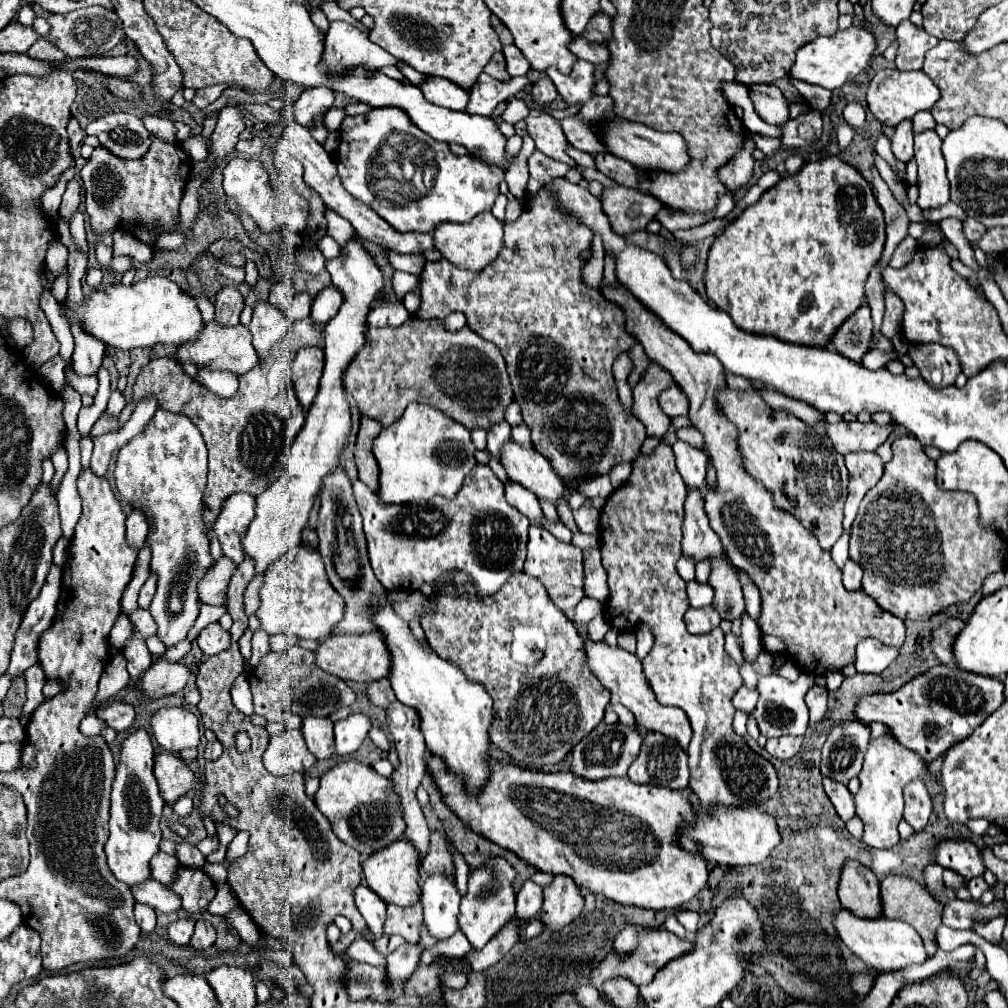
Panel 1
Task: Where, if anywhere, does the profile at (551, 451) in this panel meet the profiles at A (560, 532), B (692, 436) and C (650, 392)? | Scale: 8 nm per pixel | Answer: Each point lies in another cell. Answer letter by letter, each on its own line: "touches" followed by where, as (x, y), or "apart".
A: apart
B: apart
C: touches (641, 422)

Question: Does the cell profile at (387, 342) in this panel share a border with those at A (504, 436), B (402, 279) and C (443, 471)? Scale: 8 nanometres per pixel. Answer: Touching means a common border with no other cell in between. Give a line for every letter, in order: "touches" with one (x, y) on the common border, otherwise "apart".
A: touches (494, 424)
B: apart
C: touches (430, 405)

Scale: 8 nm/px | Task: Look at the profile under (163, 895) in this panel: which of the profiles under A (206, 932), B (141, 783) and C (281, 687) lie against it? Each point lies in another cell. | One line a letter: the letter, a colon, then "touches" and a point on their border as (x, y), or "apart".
A: apart
B: touches (140, 883)
C: apart

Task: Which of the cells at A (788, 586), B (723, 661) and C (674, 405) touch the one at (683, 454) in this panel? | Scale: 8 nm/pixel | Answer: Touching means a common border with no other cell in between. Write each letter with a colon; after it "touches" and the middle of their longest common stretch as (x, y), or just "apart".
A: touches (707, 455)
B: touches (678, 468)
C: apart

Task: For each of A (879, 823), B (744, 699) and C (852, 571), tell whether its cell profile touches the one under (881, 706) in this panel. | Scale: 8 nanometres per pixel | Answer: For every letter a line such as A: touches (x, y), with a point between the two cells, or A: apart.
A: touches (906, 746)
B: apart
C: apart

